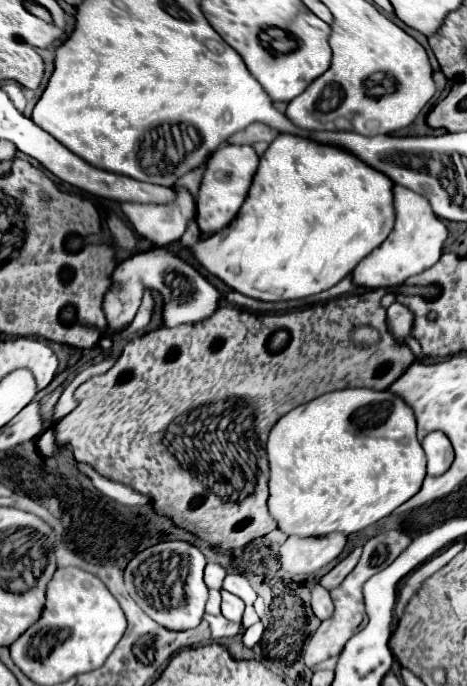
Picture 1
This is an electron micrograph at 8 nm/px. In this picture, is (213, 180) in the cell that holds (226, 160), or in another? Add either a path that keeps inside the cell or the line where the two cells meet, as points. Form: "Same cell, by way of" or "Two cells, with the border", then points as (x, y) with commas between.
Same cell, by way of (214, 168)

